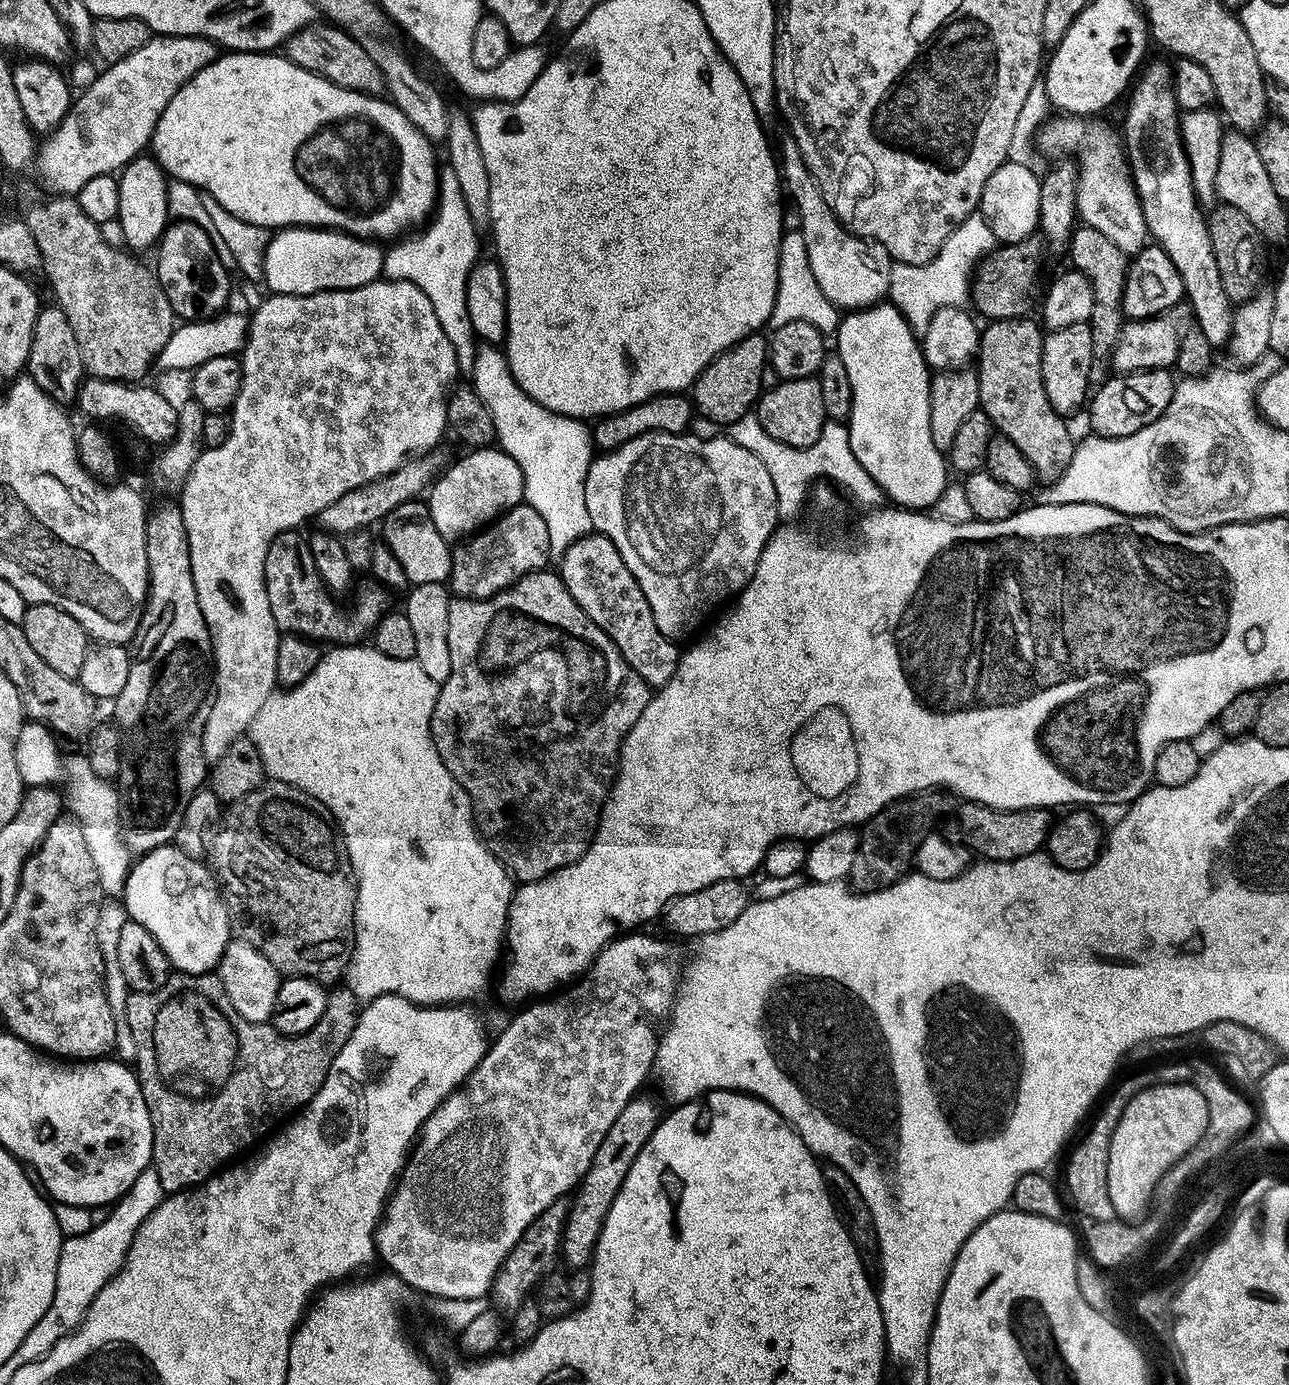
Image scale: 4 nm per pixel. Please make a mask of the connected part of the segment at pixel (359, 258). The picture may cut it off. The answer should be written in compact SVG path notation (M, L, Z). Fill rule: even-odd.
M293 226L277 231L271 237L264 251L263 283L268 283L269 293L281 296L305 296L315 292L332 292L336 288L357 288L381 279L384 271L385 249L379 243L365 240L363 236L349 236L331 228L305 228Z

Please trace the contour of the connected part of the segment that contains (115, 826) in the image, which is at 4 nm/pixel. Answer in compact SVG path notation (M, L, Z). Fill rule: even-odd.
M74 754L65 759L66 781L68 780L68 796L66 792L66 802L70 804L69 812L73 819L77 820L82 826L82 832L87 835L87 845L90 846L94 856L95 865L98 866L100 881L107 895L118 898L123 895L127 882L127 876L131 872L134 856L131 847L127 843L124 833L124 812L122 809L122 798L119 791L116 792L109 779L95 770L91 755Z

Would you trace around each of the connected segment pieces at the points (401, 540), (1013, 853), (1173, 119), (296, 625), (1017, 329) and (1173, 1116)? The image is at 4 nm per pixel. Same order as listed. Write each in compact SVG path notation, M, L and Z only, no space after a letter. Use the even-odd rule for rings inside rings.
M423 499L407 500L402 502L382 521L384 536L382 543L390 546L394 558L398 558L398 566L406 570L409 585L438 582L444 584L450 574L452 565L452 548L450 541L434 526L434 518L430 514L427 503Z
M971 802L961 803L959 808L963 843L992 862L1037 855L1047 845L1054 827L1053 813L1047 808L991 808Z
M1160 60L1147 64L1143 65L1138 79L1131 85L1126 96L1128 109L1124 112L1124 132L1122 128L1126 163L1130 169L1132 184L1140 199L1149 237L1169 255L1170 261L1181 275L1186 303L1192 307L1194 323L1201 328L1202 333L1206 334L1206 339L1210 342L1212 349L1220 350L1227 345L1232 333L1234 304L1226 296L1226 289L1222 286L1217 259L1214 258L1214 246L1208 233L1208 222L1205 213L1200 213L1202 205L1196 199L1196 191L1192 185L1192 167L1184 149L1184 140L1180 137L1182 116L1172 93L1172 64L1168 62L1163 64Z
M299 531L279 532L270 542L270 546L266 550L266 562L264 563L264 580L266 596L269 598L270 613L274 614L274 622L281 633L291 634L294 636L303 636L305 640L313 642L325 642L329 640L332 646L356 646L361 643L360 640L369 635L376 623L383 618L384 613L389 611L390 599L389 593L385 591L381 585L375 582L368 582L368 585L357 591L356 608L352 608L348 612L348 616L335 604L333 593L325 588L323 582L320 581L318 570L314 566L314 558L308 549L307 539Z
M1016 317L989 321L981 331L980 349L976 355L976 373L979 378L979 400L981 411L990 418L993 427L1008 440L1018 446L1030 462L1037 477L1051 484L1065 472L1073 458L1075 439L1072 440L1066 426L1067 421L1060 417L1050 405L1046 395L1045 380L1042 378L1041 352L1044 345L1044 332L1041 325L1031 317Z
M1156 1083L1130 1098L1114 1134L1108 1137L1108 1192L1117 1217L1140 1218L1149 1211L1153 1192L1162 1174L1166 1174L1203 1138L1207 1116L1206 1098L1202 1098L1202 1094L1189 1084Z

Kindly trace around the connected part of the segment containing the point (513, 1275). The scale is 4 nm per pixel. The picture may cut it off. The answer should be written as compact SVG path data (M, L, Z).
M564 1198L550 1202L550 1206L546 1206L546 1210L542 1210L542 1214L538 1214L538 1218L534 1218L534 1222L530 1222L530 1226L526 1226L526 1230L522 1234L522 1238L518 1238L514 1250L510 1250L510 1254L502 1262L490 1293L491 1307L497 1312L503 1314L516 1312L520 1303L529 1297L533 1289L541 1283L543 1277L557 1271L558 1261L561 1259L560 1239L568 1217L568 1205L569 1201Z

